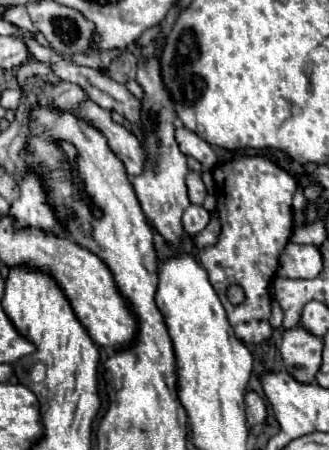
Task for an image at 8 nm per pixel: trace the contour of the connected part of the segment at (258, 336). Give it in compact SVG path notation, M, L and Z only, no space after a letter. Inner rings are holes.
M235 158L215 166L215 198L221 234L213 246L197 252L201 264L209 272L209 280L219 294L235 336L243 344L261 344L271 338L271 294L269 286L279 268L279 258L293 232L293 194L297 180L267 158ZM229 284L239 284L245 292L241 304L231 304L225 298Z

